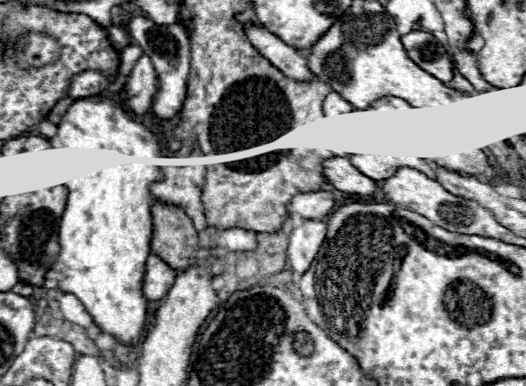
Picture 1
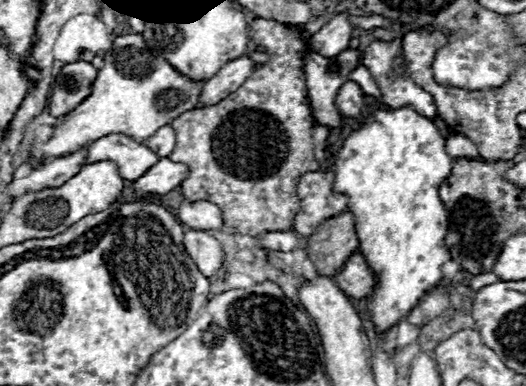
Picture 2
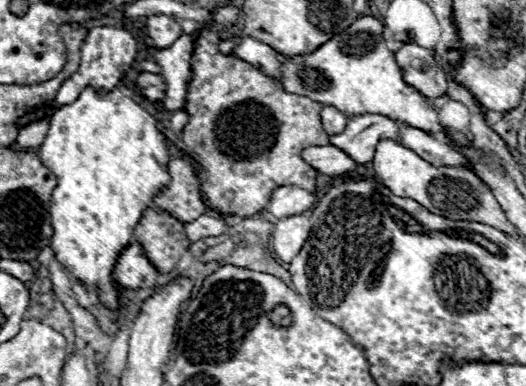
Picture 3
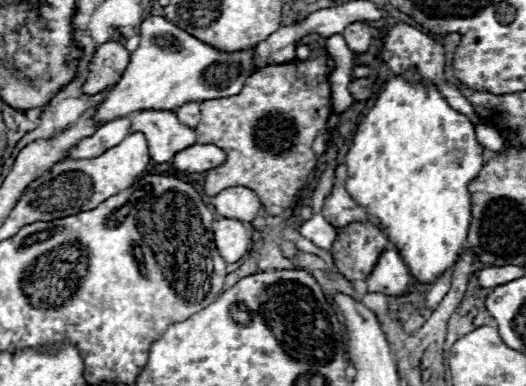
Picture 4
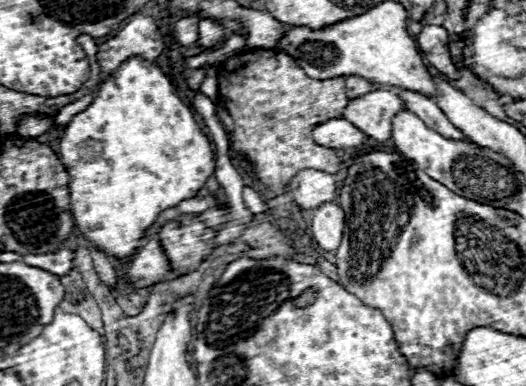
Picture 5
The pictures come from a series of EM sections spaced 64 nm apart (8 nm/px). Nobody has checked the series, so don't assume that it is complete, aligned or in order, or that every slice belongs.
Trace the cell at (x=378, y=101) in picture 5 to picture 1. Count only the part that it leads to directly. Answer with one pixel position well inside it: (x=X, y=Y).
(x=379, y=165)

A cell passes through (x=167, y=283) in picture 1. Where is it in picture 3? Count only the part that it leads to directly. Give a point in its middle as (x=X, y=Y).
(x=133, y=270)

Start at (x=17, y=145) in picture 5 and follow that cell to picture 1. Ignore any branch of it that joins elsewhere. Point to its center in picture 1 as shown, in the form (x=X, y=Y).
(x=33, y=203)

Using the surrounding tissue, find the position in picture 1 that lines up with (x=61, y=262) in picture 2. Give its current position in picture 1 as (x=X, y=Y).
(x=446, y=256)

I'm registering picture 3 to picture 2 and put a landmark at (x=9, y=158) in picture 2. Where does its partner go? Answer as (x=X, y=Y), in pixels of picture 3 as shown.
(x=487, y=139)

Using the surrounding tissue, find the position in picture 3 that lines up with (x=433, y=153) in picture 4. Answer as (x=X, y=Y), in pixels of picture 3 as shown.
(x=87, y=148)

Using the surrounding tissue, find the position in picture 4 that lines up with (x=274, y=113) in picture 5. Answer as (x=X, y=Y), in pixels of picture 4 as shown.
(x=272, y=131)

